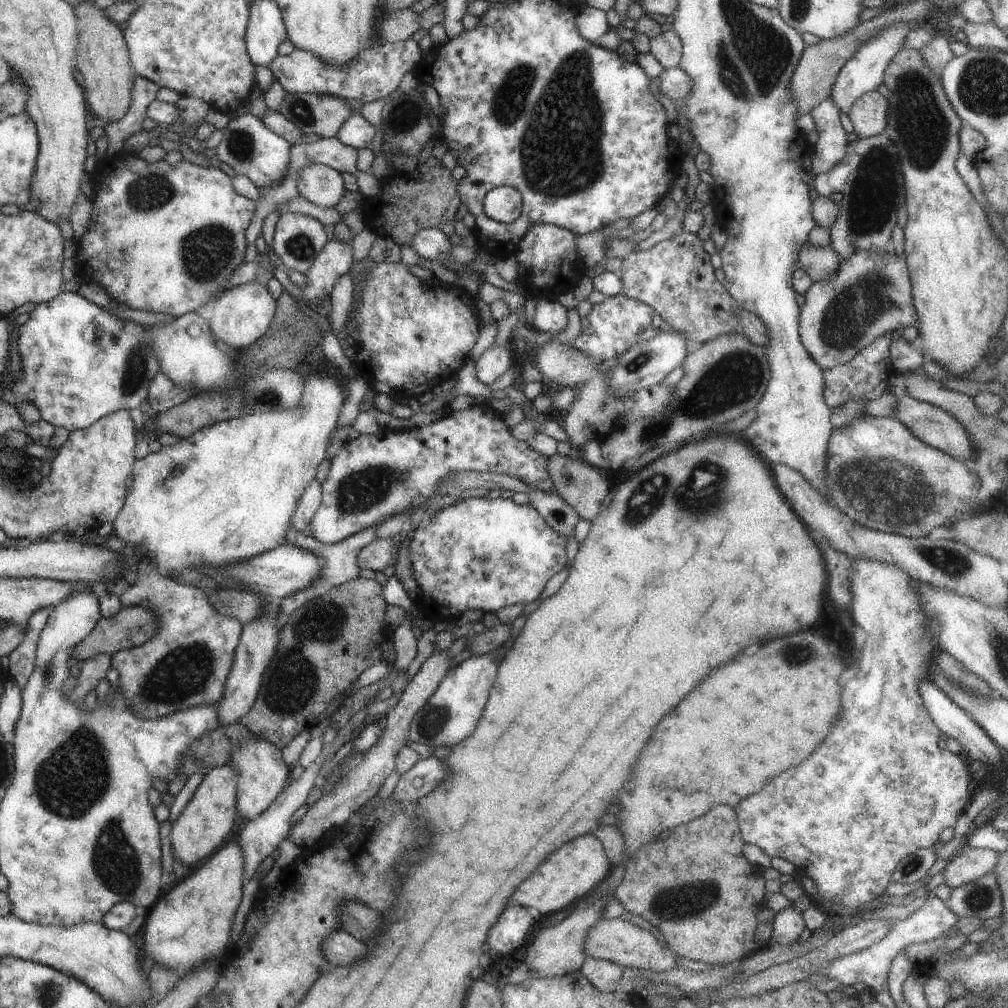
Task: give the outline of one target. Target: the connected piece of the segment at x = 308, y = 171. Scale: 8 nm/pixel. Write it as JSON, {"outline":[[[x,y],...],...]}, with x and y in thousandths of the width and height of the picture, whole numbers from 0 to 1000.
{"outline":[[[307,163],[295,175],[295,191],[318,206],[331,206],[341,193],[338,172],[321,164]]]}

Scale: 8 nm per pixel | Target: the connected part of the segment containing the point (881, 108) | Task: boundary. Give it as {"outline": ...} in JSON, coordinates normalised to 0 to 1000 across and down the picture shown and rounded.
{"outline":[[[863,90],[852,95],[841,116],[850,136],[861,137],[877,131],[880,124],[880,99],[872,91]]]}

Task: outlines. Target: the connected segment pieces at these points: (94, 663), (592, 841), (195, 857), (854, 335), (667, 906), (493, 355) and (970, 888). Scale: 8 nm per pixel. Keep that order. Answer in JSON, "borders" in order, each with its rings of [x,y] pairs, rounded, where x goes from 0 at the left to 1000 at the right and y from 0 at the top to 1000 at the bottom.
{"borders":[[[[101,648],[94,652],[83,654],[80,657],[80,667],[75,673],[75,681],[66,691],[70,695],[80,697],[88,685],[92,685],[96,678],[105,671],[109,665],[110,651]]],[[[574,829],[568,831],[566,835],[559,837],[555,843],[547,845],[507,887],[507,897],[519,899],[519,902],[530,901],[535,908],[547,907],[547,905],[555,903],[563,897],[566,897],[568,893],[579,892],[594,877],[601,872],[607,864],[600,847],[596,835],[586,829]]],[[[228,757],[209,762],[201,769],[191,791],[182,802],[176,813],[170,816],[168,837],[173,853],[179,854],[183,860],[199,857],[231,829],[231,813],[233,813],[234,807],[234,777],[235,768]]],[[[865,249],[848,250],[831,261],[830,269],[823,276],[806,280],[798,295],[799,300],[794,305],[792,314],[793,336],[804,357],[807,357],[814,368],[844,358],[854,345],[861,343],[878,329],[910,321],[899,261],[897,256],[891,253]]],[[[709,800],[697,810],[668,821],[660,833],[632,843],[621,855],[618,871],[607,885],[609,893],[620,905],[634,909],[650,921],[672,949],[703,958],[731,955],[752,939],[748,933],[750,908],[758,899],[760,886],[754,868],[757,863],[740,855],[736,849],[737,837],[726,802]]],[[[487,341],[470,359],[471,375],[480,383],[487,381],[507,364],[507,349],[502,342]]],[[[983,865],[969,874],[943,882],[941,891],[936,895],[949,910],[968,910],[977,914],[991,910],[994,905],[992,886]]]]}

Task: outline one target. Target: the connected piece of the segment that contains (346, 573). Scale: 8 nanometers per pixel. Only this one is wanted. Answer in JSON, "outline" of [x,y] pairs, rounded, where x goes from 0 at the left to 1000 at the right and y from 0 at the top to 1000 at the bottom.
{"outline":[[[374,521],[366,522],[354,529],[351,529],[349,532],[343,533],[338,537],[332,538],[330,540],[324,541],[322,539],[314,538],[312,534],[309,534],[309,546],[307,542],[299,542],[295,538],[295,533],[293,533],[292,541],[301,546],[305,546],[313,553],[318,554],[320,556],[318,562],[319,565],[316,567],[315,571],[306,580],[303,584],[299,586],[294,586],[285,592],[282,592],[279,595],[274,596],[274,599],[277,601],[275,622],[279,623],[284,617],[284,612],[298,603],[302,598],[305,598],[307,595],[315,593],[319,591],[322,587],[325,587],[327,584],[334,582],[336,579],[341,579],[343,576],[349,575],[350,573],[355,572],[356,563],[355,561],[351,558],[352,552],[362,543],[364,540],[367,540],[371,535],[373,535],[373,527],[375,525]]]}

